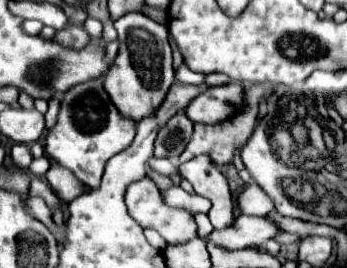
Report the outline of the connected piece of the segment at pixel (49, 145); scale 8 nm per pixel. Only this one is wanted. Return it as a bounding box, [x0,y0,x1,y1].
[45,79,135,189]

